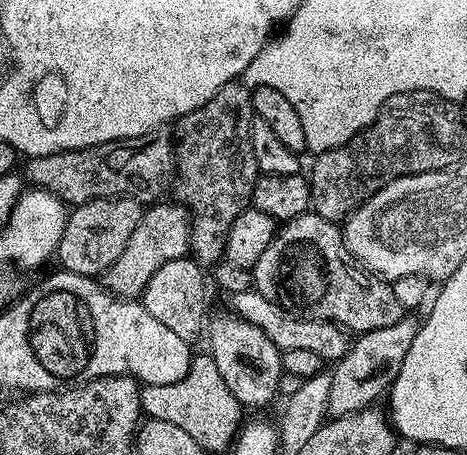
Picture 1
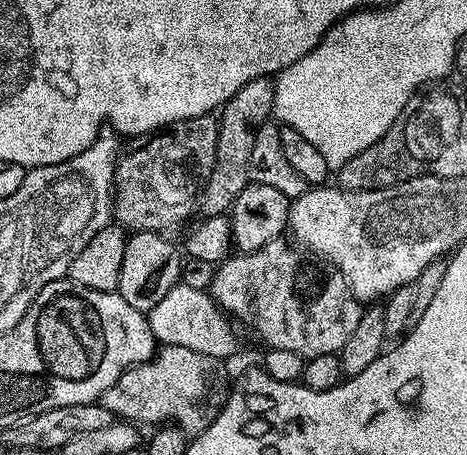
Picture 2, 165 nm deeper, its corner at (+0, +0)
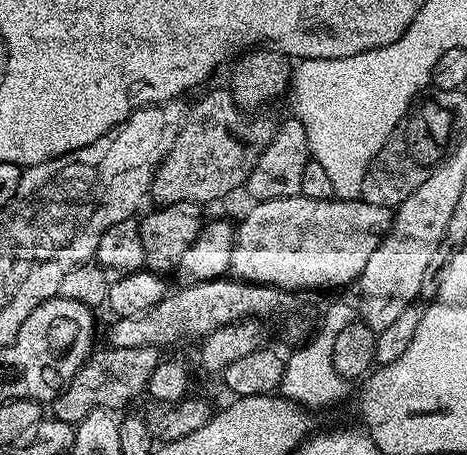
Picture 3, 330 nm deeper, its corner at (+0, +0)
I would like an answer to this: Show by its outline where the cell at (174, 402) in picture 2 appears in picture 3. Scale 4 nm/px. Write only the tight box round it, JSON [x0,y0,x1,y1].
[51,346,161,426]

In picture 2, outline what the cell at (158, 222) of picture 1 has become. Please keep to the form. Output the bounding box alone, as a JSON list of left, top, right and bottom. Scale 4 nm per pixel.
[198,76,274,217]

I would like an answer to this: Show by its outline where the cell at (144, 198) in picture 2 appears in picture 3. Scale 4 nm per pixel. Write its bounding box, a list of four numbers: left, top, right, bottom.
[151,87,274,206]

